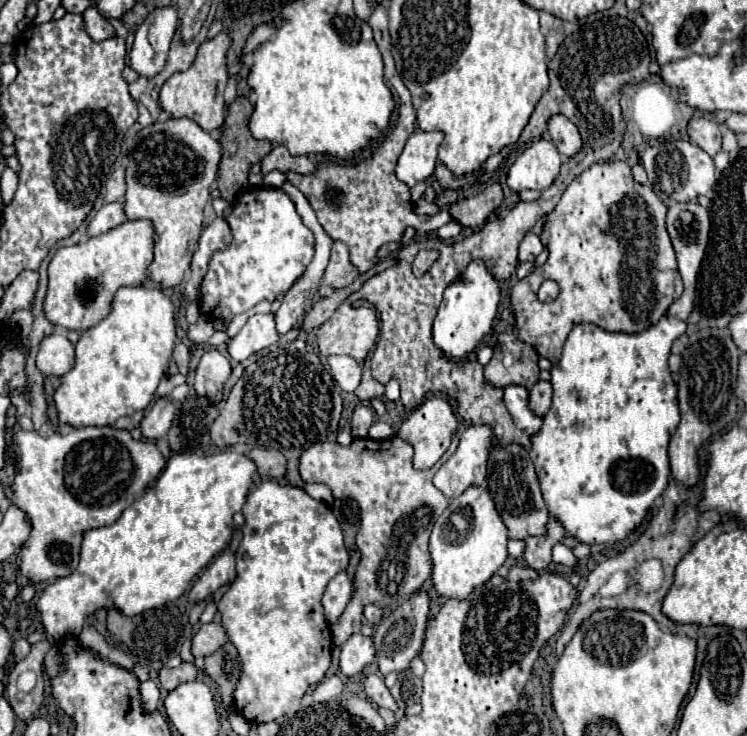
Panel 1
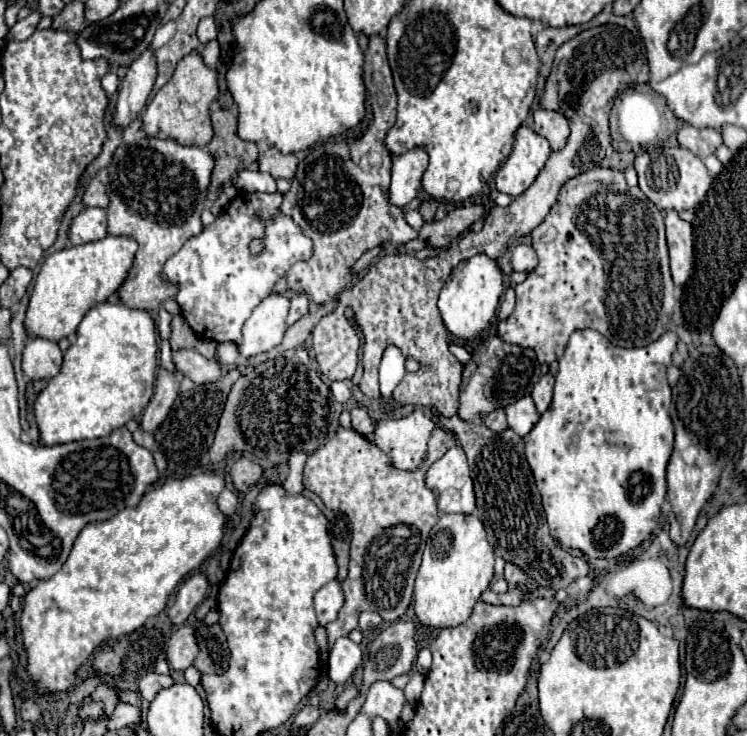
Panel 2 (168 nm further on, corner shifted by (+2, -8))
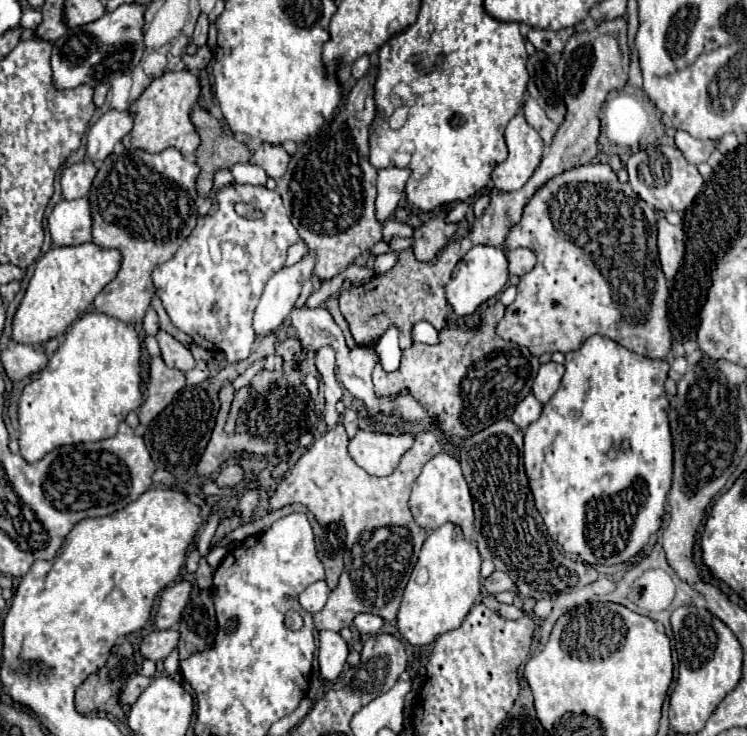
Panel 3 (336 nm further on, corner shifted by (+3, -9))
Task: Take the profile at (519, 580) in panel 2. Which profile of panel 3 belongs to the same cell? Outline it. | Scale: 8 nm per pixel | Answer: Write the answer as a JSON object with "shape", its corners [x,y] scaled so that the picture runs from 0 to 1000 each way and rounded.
{"shape":[[[663,774],[663,777],[649,788],[649,799],[652,799],[657,807],[665,807],[665,804],[673,804],[673,802],[687,802],[689,793],[687,793],[687,788],[684,788],[676,777]]]}

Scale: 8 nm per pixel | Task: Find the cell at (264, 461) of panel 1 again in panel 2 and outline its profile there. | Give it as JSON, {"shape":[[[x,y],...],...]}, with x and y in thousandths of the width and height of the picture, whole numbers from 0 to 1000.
{"shape":[[[327,621],[319,624],[319,626],[308,635],[311,659],[313,659],[319,667],[324,667],[324,670],[329,670],[337,659],[343,659],[345,651],[351,651],[351,645],[353,645],[351,635],[343,632],[343,629],[337,629],[335,624],[327,624]]]}

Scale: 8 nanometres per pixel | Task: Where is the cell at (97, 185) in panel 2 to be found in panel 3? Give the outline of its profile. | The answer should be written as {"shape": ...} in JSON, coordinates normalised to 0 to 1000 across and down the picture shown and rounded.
{"shape":[[[116,217],[100,226],[92,226],[84,231],[82,239],[82,255],[84,255],[84,269],[87,272],[103,272],[103,269],[116,269],[124,242],[130,236],[130,228]]]}

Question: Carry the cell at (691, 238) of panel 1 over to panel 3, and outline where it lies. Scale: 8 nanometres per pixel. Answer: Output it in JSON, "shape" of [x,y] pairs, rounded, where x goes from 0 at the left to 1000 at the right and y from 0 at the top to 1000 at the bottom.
{"shape":[[[890,293],[880,299],[880,337],[882,337],[882,353],[885,364],[890,370],[890,378],[898,383],[906,372],[912,356],[914,356],[914,313],[909,307],[901,307],[893,302]]]}

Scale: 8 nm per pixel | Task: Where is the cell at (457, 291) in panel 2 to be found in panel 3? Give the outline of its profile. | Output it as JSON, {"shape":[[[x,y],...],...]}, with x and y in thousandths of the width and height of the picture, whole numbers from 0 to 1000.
{"shape":[[[633,334],[620,353],[609,361],[606,372],[604,372],[604,383],[596,389],[596,402],[601,416],[606,418],[606,424],[614,432],[631,429],[636,427],[636,421],[652,410],[655,405],[660,405],[663,399],[668,399],[676,386],[679,386],[679,351],[676,342],[671,337],[660,337],[660,334]]]}

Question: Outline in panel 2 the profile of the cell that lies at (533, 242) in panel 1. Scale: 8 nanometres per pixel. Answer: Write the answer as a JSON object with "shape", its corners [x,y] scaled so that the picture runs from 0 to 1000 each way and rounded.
{"shape":[[[693,333],[685,344],[685,365],[710,371],[720,360],[720,346],[710,333]]]}

